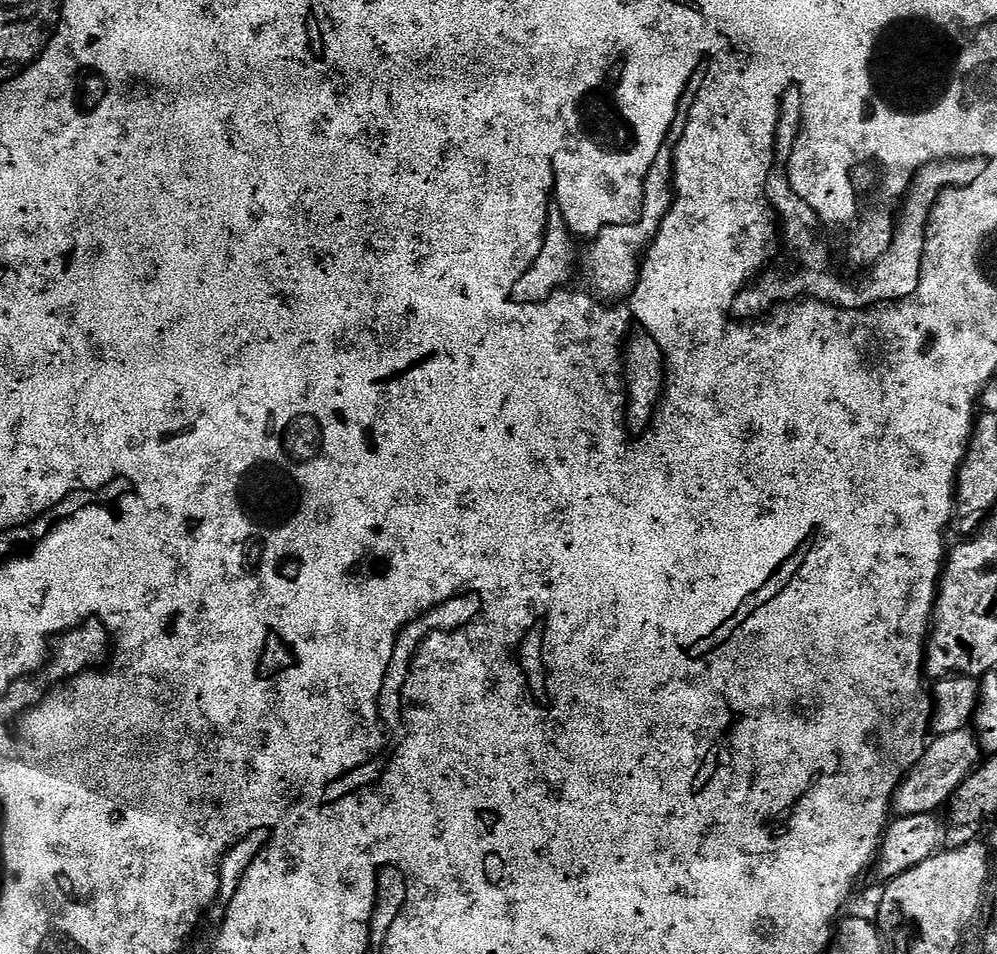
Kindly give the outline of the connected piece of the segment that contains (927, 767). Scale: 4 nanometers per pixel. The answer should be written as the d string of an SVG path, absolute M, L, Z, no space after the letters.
M963 728L954 734L942 734L936 736L925 748L920 761L908 772L902 783L898 786L895 796L892 797L892 806L896 816L913 816L914 814L939 813L940 807L947 805L951 801L952 795L958 791L964 781L973 770L981 763L980 744L975 731Z

